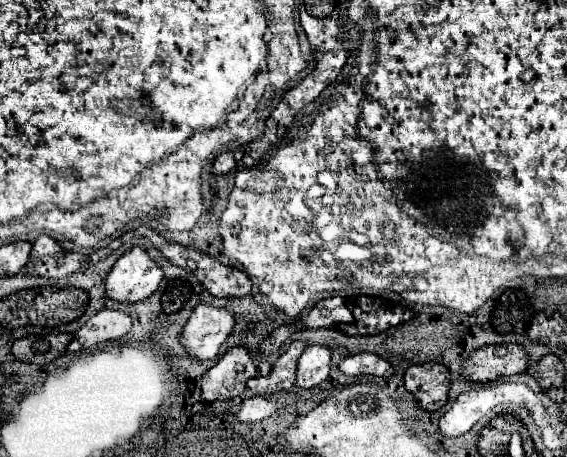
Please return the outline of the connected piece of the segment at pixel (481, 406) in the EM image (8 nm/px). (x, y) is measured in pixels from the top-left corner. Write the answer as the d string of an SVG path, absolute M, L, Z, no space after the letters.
M514 382L462 392L452 402L450 412L446 410L440 416L438 432L442 436L462 436L498 404L514 402L518 406L526 406L526 394L532 394L532 390L524 384L514 384Z

